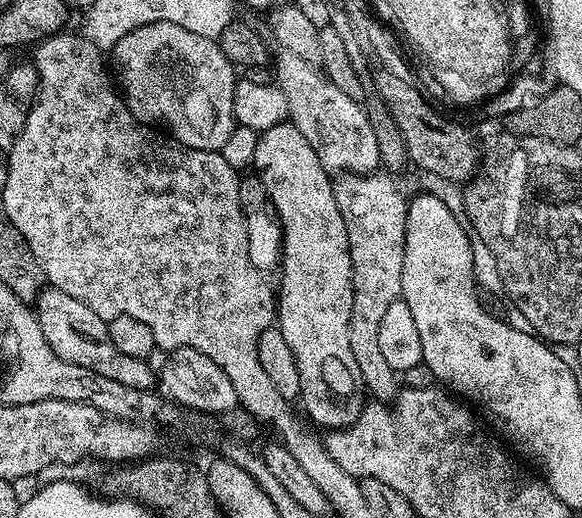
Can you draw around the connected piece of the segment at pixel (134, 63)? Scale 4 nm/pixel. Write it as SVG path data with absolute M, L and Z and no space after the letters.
M170 22L143 24L143 28L127 32L127 36L123 36L123 40L113 46L111 66L115 71L120 93L133 117L138 122L160 128L187 148L220 152L238 125L233 116L233 94L237 90L239 78L238 75L233 75L235 67L227 60L214 39L187 32L187 28L179 28L179 24Z

